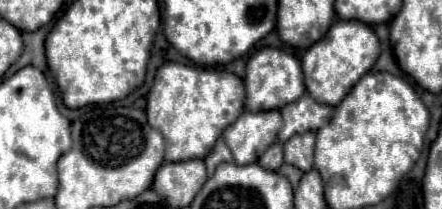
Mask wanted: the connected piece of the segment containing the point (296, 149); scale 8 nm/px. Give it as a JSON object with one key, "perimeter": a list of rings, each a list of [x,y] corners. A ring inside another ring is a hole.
{"perimeter":[[[306,132],[306,134],[300,134],[300,136],[292,136],[292,140],[288,140],[284,144],[284,162],[298,166],[304,172],[312,170],[312,164],[314,164],[314,134]]]}

